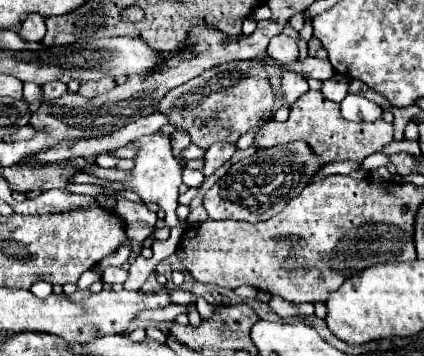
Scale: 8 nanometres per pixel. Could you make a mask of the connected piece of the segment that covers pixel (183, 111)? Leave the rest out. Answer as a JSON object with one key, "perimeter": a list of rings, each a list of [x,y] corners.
{"perimeter":[[[229,61],[223,65],[215,65],[205,73],[193,77],[191,81],[171,89],[157,105],[157,111],[167,115],[169,123],[175,125],[175,132],[171,135],[173,153],[185,167],[186,162],[179,154],[190,143],[205,151],[213,143],[235,145],[241,135],[257,127],[261,121],[271,121],[273,89],[265,77],[265,69],[257,61]]]}

